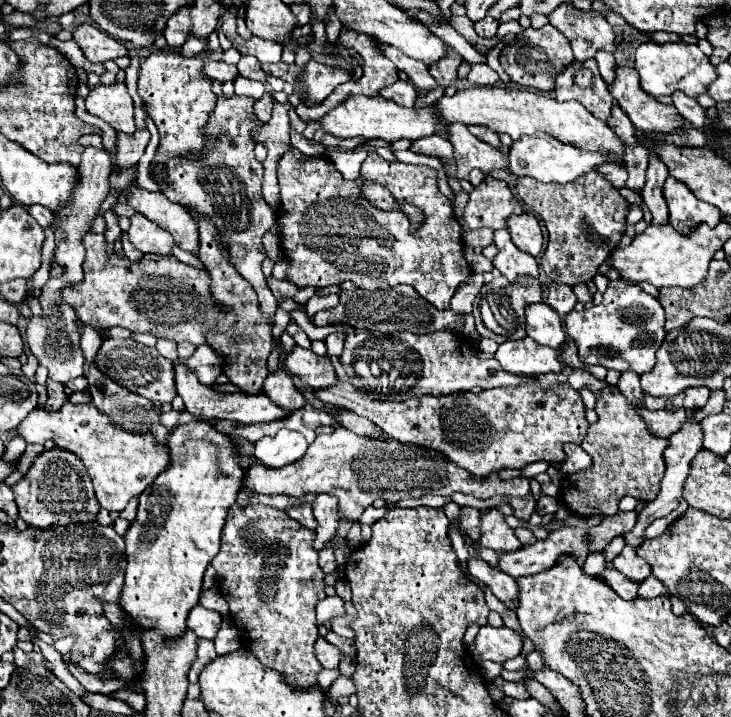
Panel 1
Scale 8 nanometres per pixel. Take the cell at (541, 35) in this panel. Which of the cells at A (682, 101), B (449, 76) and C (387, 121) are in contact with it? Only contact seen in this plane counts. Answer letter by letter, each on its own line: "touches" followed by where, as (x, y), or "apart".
A: apart
B: apart
C: touches (533, 88)

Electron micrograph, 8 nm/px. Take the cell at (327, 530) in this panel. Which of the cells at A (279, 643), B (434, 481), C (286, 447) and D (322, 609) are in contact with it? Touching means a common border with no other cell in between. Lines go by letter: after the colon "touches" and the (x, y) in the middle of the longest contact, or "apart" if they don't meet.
A: touches (314, 542)
B: touches (337, 513)
C: apart
D: apart

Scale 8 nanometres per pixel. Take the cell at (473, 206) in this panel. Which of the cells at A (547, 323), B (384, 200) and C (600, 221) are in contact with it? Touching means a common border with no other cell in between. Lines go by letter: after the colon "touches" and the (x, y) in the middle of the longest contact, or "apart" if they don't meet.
A: apart
B: apart
C: touches (520, 200)

